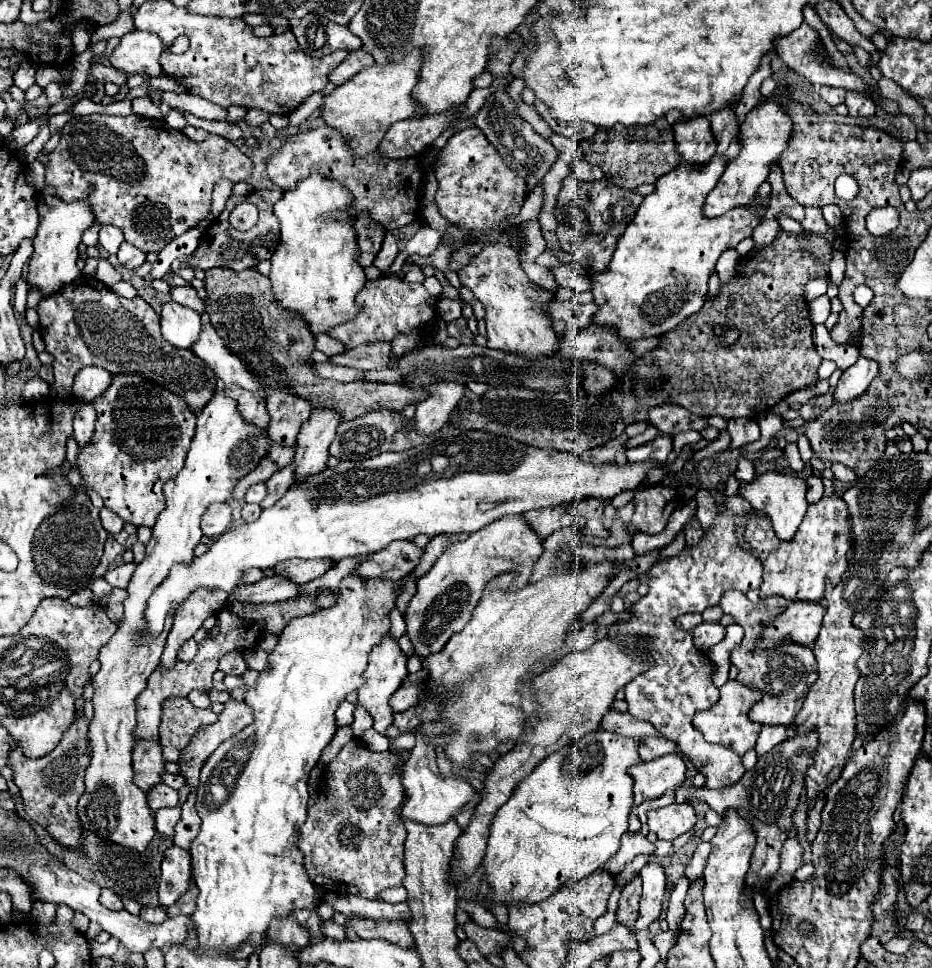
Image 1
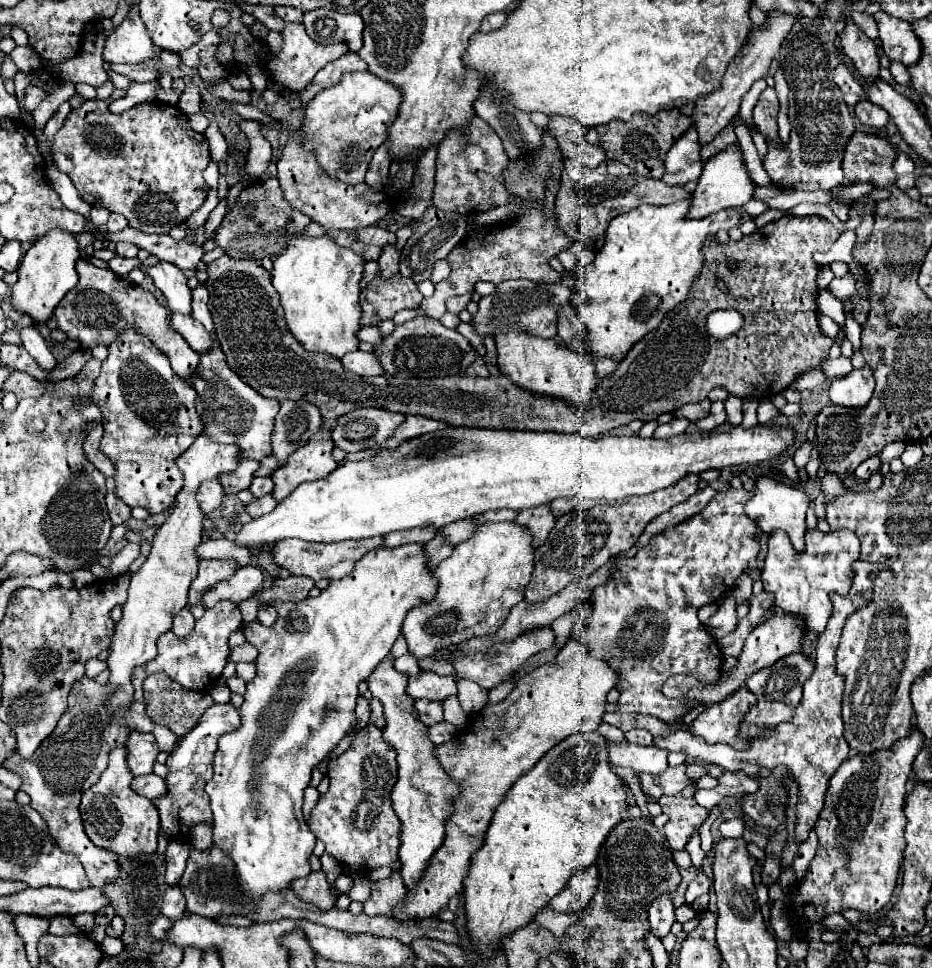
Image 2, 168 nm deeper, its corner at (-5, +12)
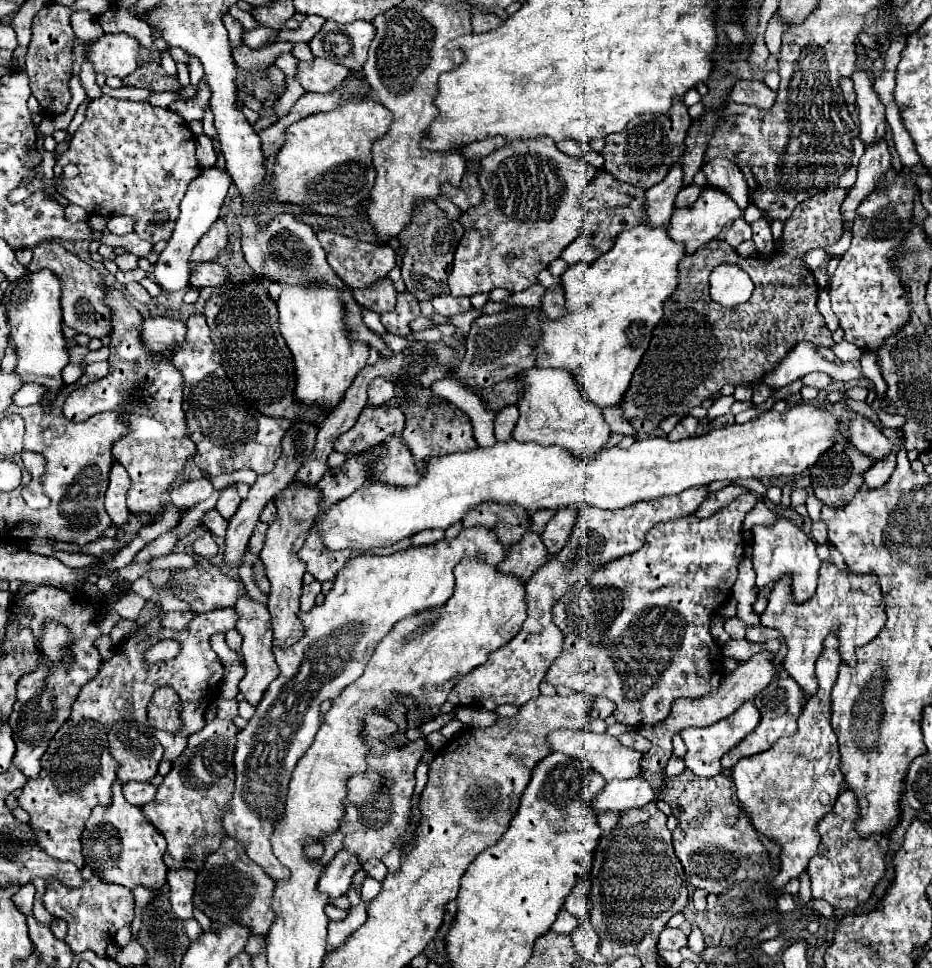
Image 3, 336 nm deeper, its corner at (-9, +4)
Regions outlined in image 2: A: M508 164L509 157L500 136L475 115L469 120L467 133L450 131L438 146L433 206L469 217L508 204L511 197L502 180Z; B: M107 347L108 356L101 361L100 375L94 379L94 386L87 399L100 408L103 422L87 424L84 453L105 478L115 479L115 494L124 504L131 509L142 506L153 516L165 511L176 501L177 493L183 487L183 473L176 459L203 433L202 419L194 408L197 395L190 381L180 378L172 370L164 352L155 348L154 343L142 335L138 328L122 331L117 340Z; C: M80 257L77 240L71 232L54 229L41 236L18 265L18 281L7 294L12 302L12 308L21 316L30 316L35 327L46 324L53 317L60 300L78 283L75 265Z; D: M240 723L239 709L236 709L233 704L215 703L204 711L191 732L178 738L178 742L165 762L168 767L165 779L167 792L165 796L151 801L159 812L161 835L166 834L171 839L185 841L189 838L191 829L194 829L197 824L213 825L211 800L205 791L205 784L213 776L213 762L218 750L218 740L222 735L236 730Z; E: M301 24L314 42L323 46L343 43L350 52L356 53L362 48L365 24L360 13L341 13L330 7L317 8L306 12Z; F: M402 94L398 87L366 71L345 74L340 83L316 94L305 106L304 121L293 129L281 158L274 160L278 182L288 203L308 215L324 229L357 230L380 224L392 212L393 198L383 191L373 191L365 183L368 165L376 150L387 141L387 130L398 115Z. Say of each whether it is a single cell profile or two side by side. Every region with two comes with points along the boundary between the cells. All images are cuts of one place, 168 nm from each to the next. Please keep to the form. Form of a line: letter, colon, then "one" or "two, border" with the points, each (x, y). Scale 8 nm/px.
A: one
B: two, border (102, 423), (102, 436), (98, 446), (113, 464), (115, 478)
C: one
D: one
E: one
F: two, border (297, 128), (302, 135), (303, 146), (315, 157), (323, 172), (345, 183), (364, 183)

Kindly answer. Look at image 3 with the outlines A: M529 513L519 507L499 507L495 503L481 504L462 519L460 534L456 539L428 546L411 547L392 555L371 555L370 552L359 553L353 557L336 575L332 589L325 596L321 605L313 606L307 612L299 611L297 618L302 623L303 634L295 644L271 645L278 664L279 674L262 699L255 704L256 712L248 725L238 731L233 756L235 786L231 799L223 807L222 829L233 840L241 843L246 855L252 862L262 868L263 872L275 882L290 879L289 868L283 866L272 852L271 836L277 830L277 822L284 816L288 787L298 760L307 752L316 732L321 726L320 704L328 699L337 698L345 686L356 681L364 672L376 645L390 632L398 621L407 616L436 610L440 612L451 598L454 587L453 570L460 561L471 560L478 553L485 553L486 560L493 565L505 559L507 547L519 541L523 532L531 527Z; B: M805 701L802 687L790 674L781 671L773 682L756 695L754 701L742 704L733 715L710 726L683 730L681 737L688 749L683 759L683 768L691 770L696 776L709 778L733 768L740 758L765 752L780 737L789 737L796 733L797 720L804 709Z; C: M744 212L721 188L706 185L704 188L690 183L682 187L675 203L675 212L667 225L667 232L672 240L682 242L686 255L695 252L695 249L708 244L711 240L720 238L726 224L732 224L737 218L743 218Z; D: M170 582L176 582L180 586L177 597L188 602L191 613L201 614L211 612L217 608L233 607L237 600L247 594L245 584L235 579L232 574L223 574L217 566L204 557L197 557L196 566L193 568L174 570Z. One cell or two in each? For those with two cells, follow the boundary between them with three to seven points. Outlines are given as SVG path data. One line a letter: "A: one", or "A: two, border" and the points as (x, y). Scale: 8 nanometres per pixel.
A: two, border (463, 529), (472, 526), (485, 527), (505, 548)
B: two, border (753, 701), (760, 715), (759, 722), (754, 729), (720, 758), (721, 766), (725, 770)
C: two, border (703, 188), (693, 203), (689, 206), (675, 209)
D: one

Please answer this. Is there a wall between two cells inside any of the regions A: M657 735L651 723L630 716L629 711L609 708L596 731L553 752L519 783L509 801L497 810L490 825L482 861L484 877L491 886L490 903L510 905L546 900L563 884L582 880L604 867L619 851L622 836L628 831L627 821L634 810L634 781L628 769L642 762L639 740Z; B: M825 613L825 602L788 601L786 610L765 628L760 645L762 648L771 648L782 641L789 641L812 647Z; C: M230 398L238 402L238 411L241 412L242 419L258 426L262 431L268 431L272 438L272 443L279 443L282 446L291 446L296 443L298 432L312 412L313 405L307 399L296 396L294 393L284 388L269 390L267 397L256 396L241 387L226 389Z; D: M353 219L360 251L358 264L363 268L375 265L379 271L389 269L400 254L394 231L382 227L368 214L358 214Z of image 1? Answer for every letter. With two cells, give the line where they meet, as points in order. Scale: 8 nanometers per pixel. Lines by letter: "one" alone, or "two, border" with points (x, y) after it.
A: two, border (599, 727), (619, 734), (638, 740)
B: one
C: two, border (266, 397), (265, 406), (269, 417), (266, 430)
D: two, border (386, 229), (382, 244), (372, 261), (373, 264)

